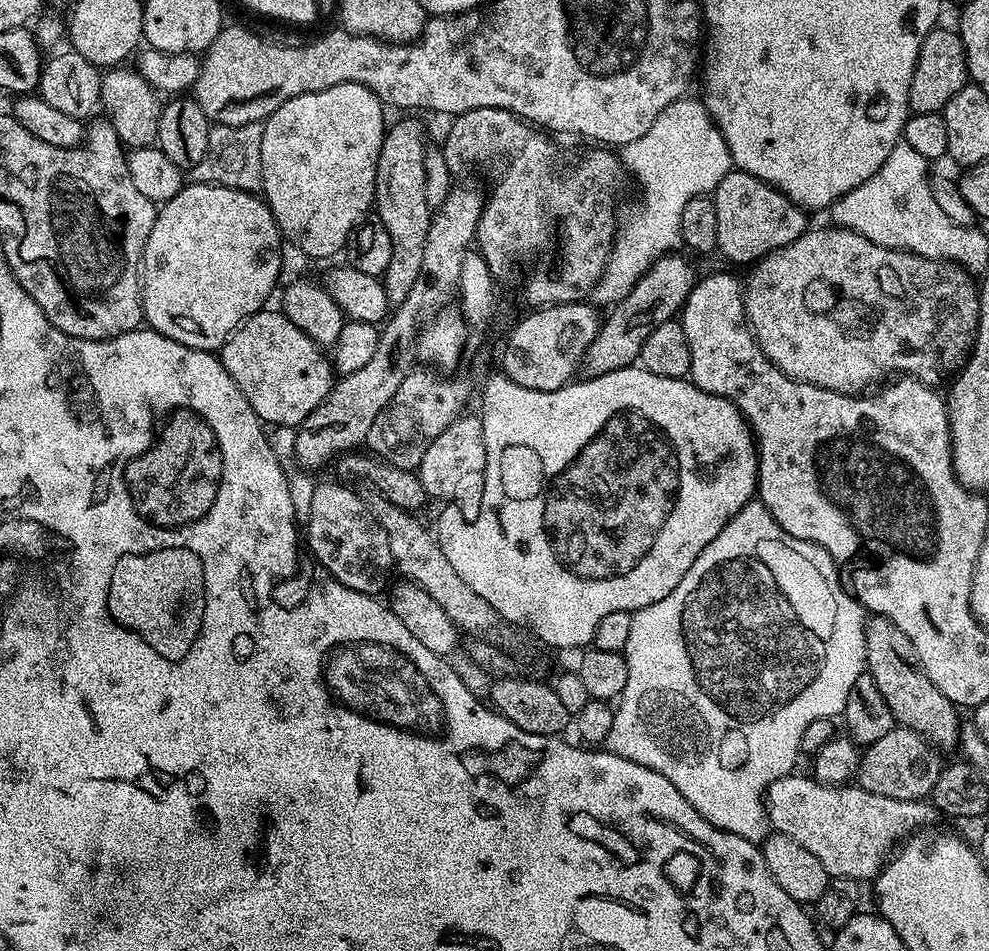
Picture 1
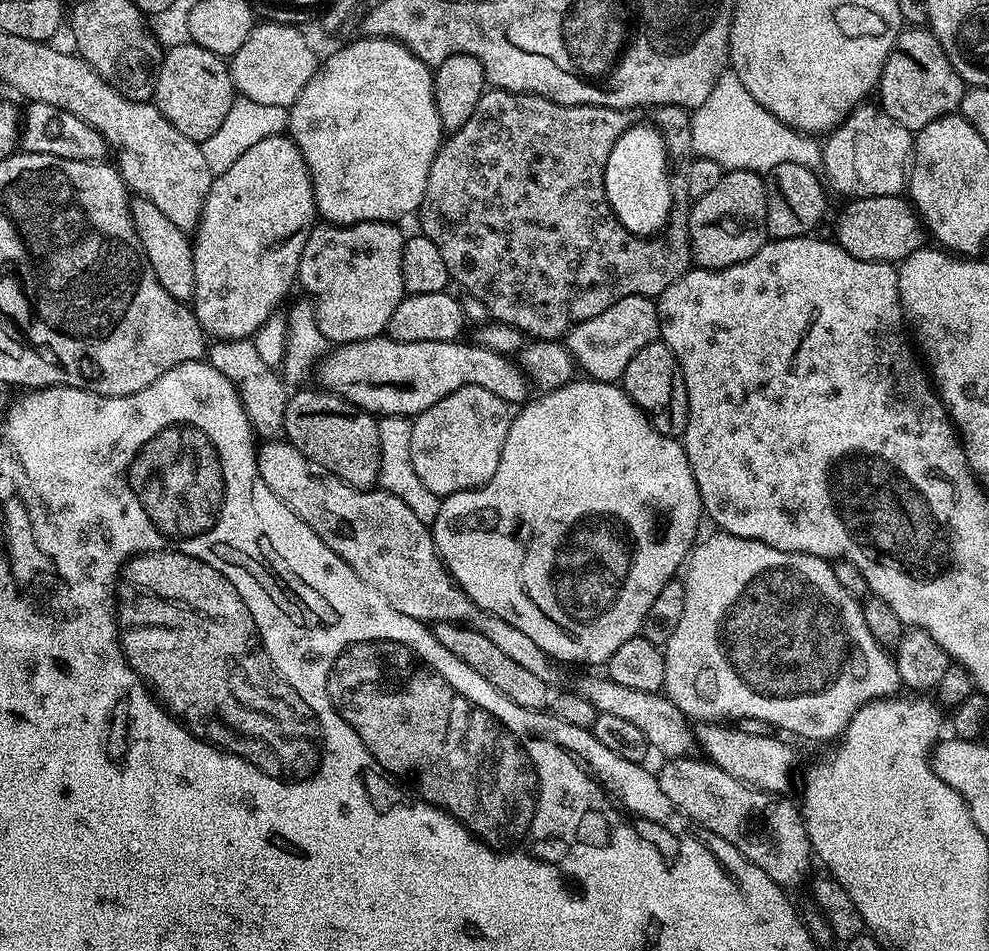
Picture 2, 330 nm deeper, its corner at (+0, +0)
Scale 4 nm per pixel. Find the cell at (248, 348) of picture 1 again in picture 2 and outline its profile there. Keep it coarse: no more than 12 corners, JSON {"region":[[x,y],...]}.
{"region":[[359,340],[319,361],[321,389],[415,418],[462,386],[510,406],[512,356],[460,340]]}

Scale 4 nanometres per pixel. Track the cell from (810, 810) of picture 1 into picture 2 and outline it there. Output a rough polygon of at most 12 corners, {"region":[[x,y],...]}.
{"region":[[607,675],[578,685],[597,713],[631,722],[661,757],[689,751],[694,728],[667,695]]}

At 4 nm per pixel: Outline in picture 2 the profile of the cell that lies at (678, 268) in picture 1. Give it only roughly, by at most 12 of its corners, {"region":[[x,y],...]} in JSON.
{"region":[[725,171],[688,209],[701,268],[746,262],[770,237],[765,177]]}

